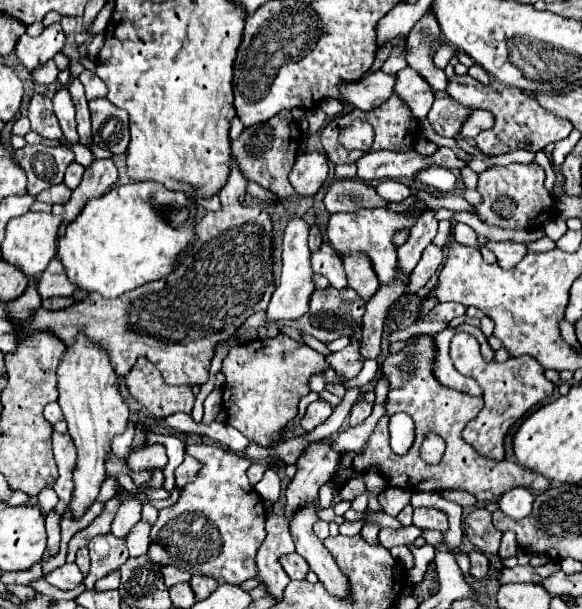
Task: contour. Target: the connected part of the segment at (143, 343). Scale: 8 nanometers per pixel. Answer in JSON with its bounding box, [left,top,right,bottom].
[25,166,275,386]

